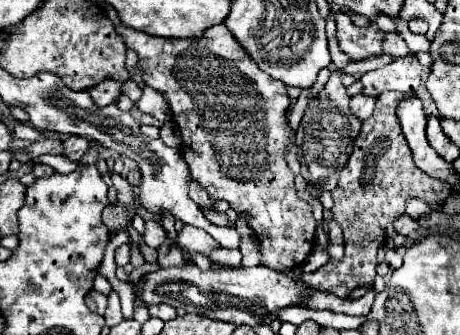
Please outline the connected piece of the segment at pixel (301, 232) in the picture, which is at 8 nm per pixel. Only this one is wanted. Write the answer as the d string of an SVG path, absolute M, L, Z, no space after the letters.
M224 23L206 29L202 37L188 39L154 37L142 31L132 31L124 25L120 25L116 31L124 37L124 43L138 53L144 83L162 93L168 101L174 123L178 125L182 137L180 151L190 167L192 179L198 181L212 195L212 199L224 199L236 213L252 215L248 225L254 229L260 241L262 265L272 269L302 265L314 245L316 221L310 205L298 197L294 173L286 163L288 145L294 137L294 129L288 121L290 97L286 93L286 85L260 71Z

